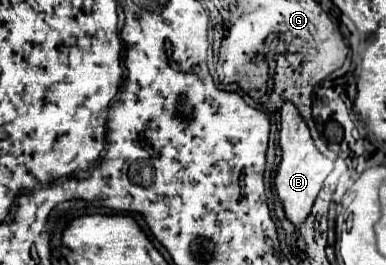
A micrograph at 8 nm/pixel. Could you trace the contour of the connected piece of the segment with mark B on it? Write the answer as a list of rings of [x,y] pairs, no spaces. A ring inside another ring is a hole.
[[[285,103],[281,107],[279,147],[281,147],[281,165],[279,165],[279,171],[275,177],[277,195],[283,203],[283,211],[285,211],[287,219],[293,225],[301,225],[307,219],[307,215],[309,215],[309,211],[311,211],[311,207],[313,207],[313,203],[323,187],[323,181],[333,171],[333,161],[329,161],[327,157],[323,157],[317,151],[317,147],[309,135],[309,127],[301,119],[301,115],[293,103]]]

